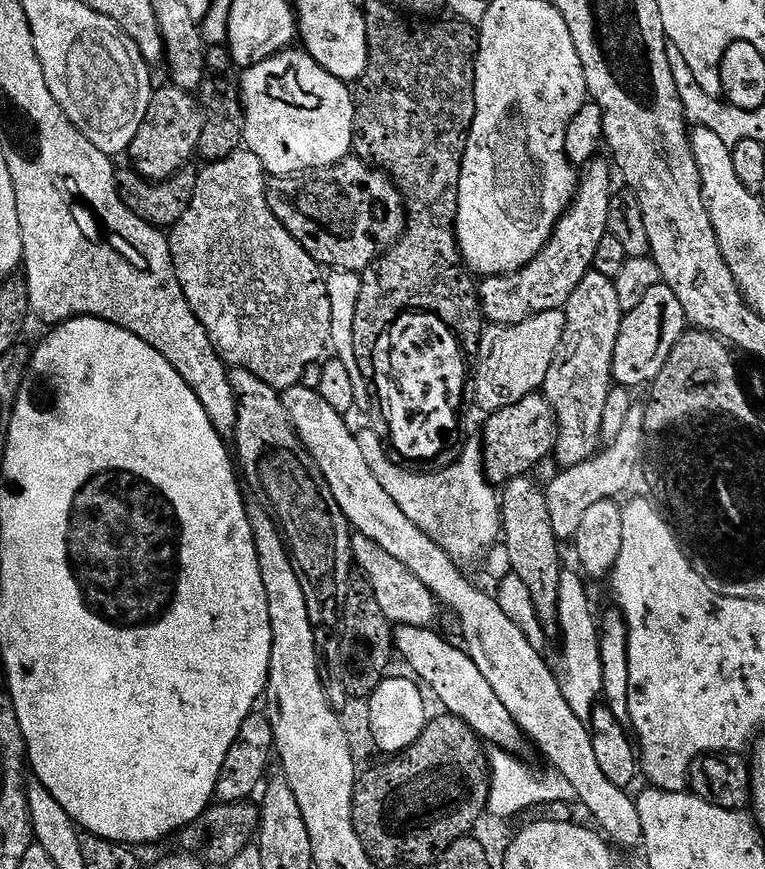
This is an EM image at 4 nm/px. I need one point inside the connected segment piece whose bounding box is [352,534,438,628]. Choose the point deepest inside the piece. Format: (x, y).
(404, 600)

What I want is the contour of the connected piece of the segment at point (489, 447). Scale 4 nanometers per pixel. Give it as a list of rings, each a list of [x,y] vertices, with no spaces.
[[[537,394],[514,402],[502,410],[491,413],[484,424],[484,472],[493,485],[503,486],[509,480],[519,476],[528,476],[531,468],[536,468],[547,456],[551,457],[556,450],[556,412],[552,404]]]

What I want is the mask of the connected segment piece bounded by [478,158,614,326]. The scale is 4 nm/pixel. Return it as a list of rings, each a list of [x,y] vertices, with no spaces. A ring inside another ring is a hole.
[[[597,158],[592,161],[590,167],[587,169],[588,172],[583,173],[582,181],[579,183],[578,191],[576,193],[576,199],[571,208],[564,213],[563,218],[560,219],[559,223],[556,224],[555,231],[552,232],[552,238],[549,240],[546,247],[539,252],[534,259],[532,259],[525,268],[520,268],[517,272],[512,272],[509,276],[486,276],[479,281],[478,287],[480,289],[480,305],[484,311],[484,319],[489,325],[492,326],[507,326],[510,324],[517,324],[518,322],[526,322],[530,318],[534,318],[538,314],[542,314],[546,310],[563,310],[567,308],[568,303],[572,295],[578,291],[580,288],[580,283],[586,278],[586,274],[590,271],[593,271],[592,263],[594,262],[594,254],[598,254],[598,242],[602,242],[604,236],[609,235],[608,230],[608,219],[610,218],[610,202],[614,195],[614,187],[612,188],[612,172],[614,176],[614,168],[611,163],[608,164],[604,161],[604,158]]]

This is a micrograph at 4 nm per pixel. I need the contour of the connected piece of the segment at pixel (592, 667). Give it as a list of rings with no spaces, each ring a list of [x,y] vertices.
[[[579,571],[560,573],[560,622],[559,631],[564,631],[564,653],[560,656],[558,679],[560,689],[570,702],[570,710],[574,710],[576,717],[588,722],[592,712],[601,699],[603,690],[602,658],[600,657],[600,628],[598,616],[592,613],[592,604],[588,601],[588,592]]]

